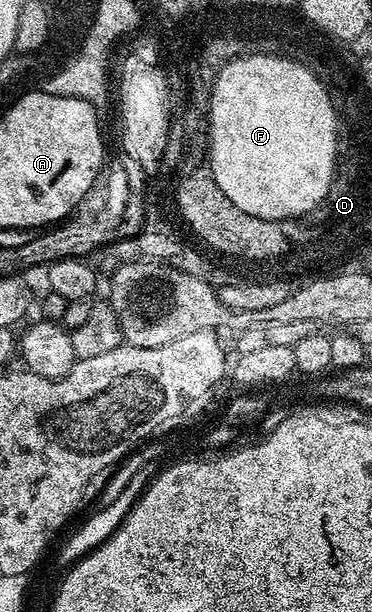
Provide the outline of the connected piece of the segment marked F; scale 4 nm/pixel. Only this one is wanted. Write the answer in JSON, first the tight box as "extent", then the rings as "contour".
{"extent":[208,53,334,218],"contour":[[[248,53],[246,62],[236,65],[220,83],[220,103],[209,106],[208,171],[216,185],[224,189],[228,201],[232,201],[236,209],[244,209],[244,213],[258,211],[258,215],[290,218],[298,211],[306,211],[306,207],[314,207],[312,201],[306,203],[308,193],[318,193],[310,199],[322,199],[322,183],[330,183],[330,141],[334,141],[334,125],[328,121],[330,103],[323,85],[314,83],[314,79],[306,75],[305,67],[298,59]]]}

